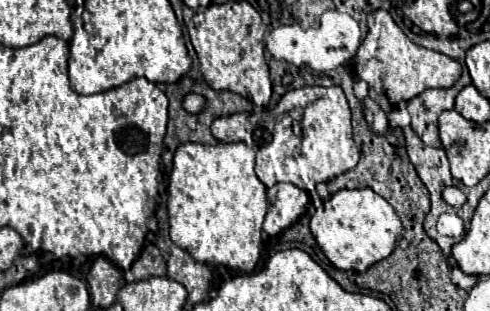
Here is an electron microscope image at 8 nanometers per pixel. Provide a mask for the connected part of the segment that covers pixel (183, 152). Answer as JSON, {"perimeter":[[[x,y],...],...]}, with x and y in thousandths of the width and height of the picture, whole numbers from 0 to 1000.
{"perimeter":[[[371,460],[355,492],[343,595],[343,717],[351,781],[384,807],[400,839],[461,852],[469,865],[514,878],[531,833],[535,711],[547,678],[543,595],[518,556],[518,486],[502,460]]]}

